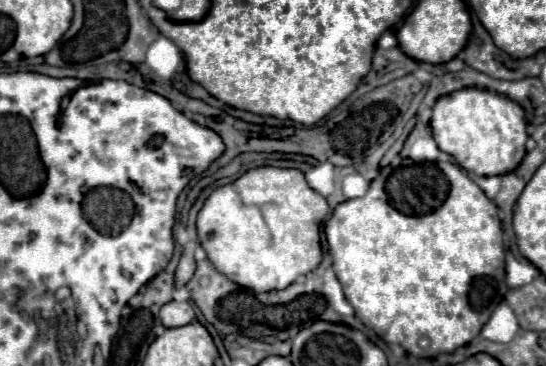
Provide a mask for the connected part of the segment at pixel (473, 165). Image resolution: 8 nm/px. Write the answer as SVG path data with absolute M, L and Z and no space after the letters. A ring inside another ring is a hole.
M463 88L441 96L433 106L431 128L437 146L455 156L461 168L477 176L513 172L525 156L525 142L529 138L521 106L503 94L479 88Z

